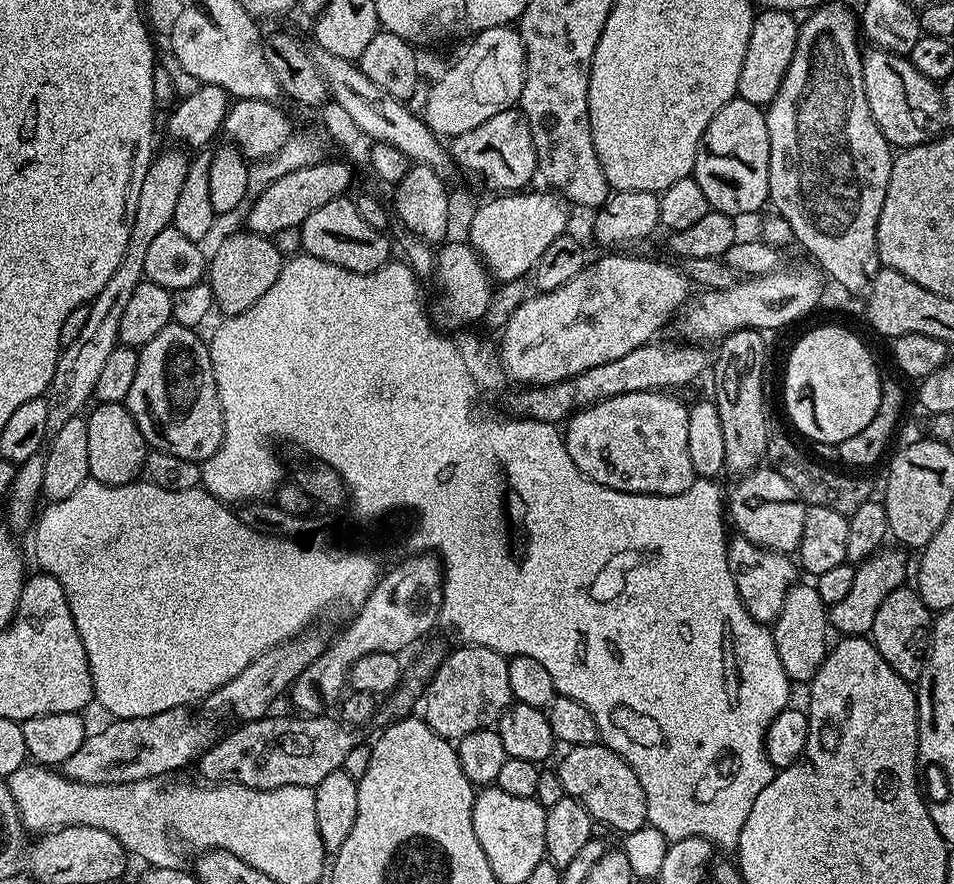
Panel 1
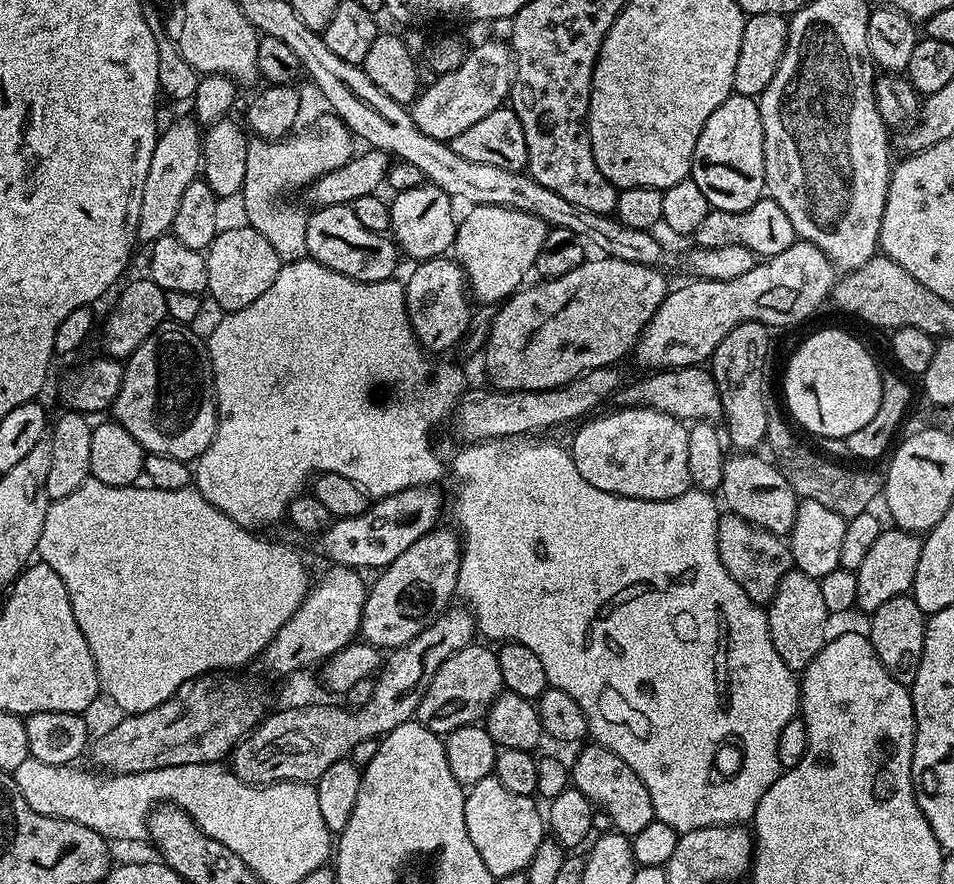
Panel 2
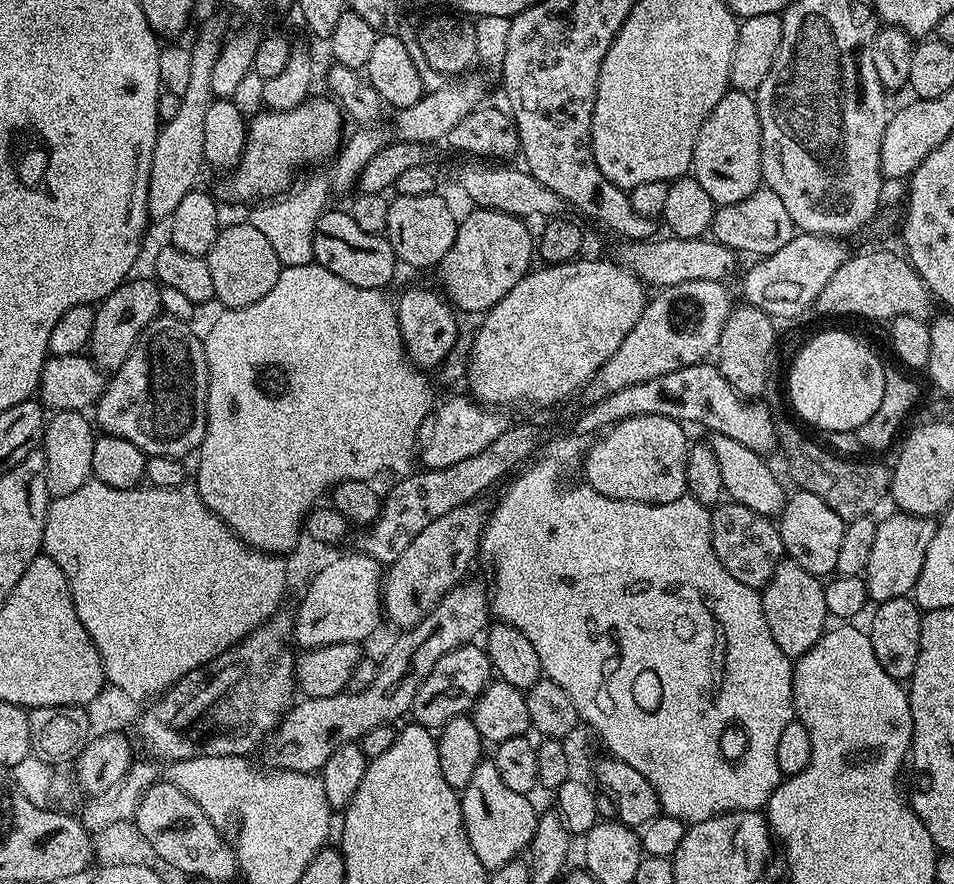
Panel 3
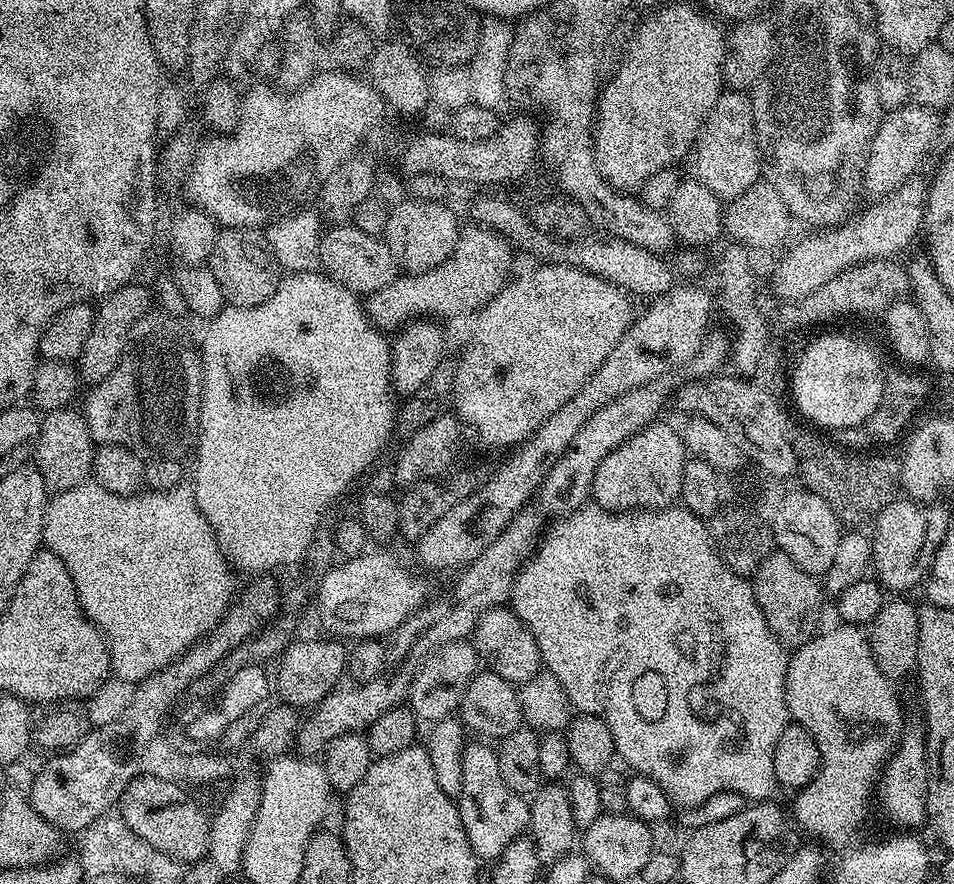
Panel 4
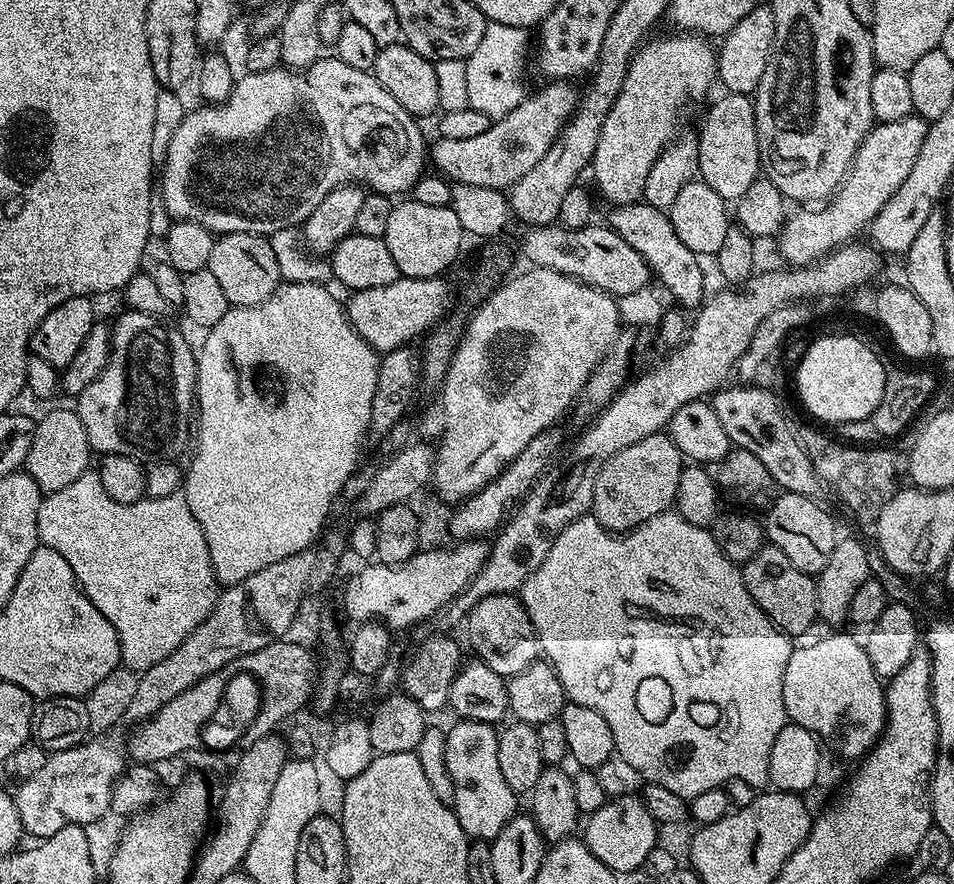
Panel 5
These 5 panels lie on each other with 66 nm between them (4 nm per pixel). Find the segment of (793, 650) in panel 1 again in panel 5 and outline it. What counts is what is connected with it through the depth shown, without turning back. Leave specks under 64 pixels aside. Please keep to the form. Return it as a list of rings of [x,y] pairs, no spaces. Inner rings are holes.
[[[765,543],[754,558],[742,565],[742,575],[750,598],[754,598],[759,608],[790,638],[797,638],[812,623],[817,623],[815,579],[809,573],[798,570],[798,566],[794,566],[794,562],[778,550],[778,546]]]

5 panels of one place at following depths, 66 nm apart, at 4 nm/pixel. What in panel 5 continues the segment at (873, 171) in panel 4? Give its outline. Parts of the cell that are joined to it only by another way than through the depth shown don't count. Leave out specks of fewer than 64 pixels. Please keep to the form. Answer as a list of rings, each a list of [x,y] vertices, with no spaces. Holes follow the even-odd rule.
[[[915,114],[906,118],[898,118],[896,122],[877,123],[866,134],[866,138],[856,151],[856,157],[852,159],[852,167],[848,169],[843,184],[836,189],[834,195],[823,206],[815,210],[796,210],[796,212],[785,219],[783,227],[778,233],[780,240],[780,252],[789,260],[792,266],[808,266],[828,255],[829,252],[849,243],[859,231],[867,229],[872,219],[890,202],[890,194],[902,186],[906,174],[910,174],[914,162],[918,159],[918,150],[922,150],[922,138],[926,138],[929,121],[923,120]]]

